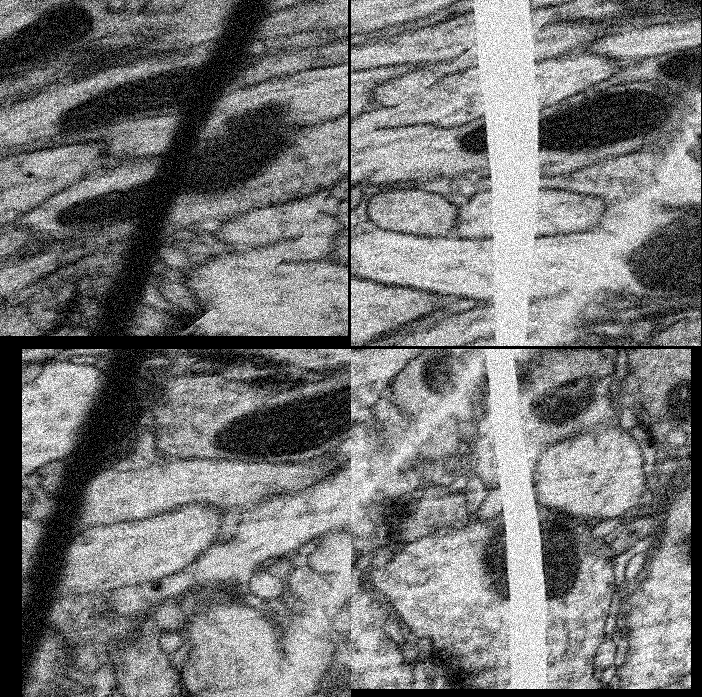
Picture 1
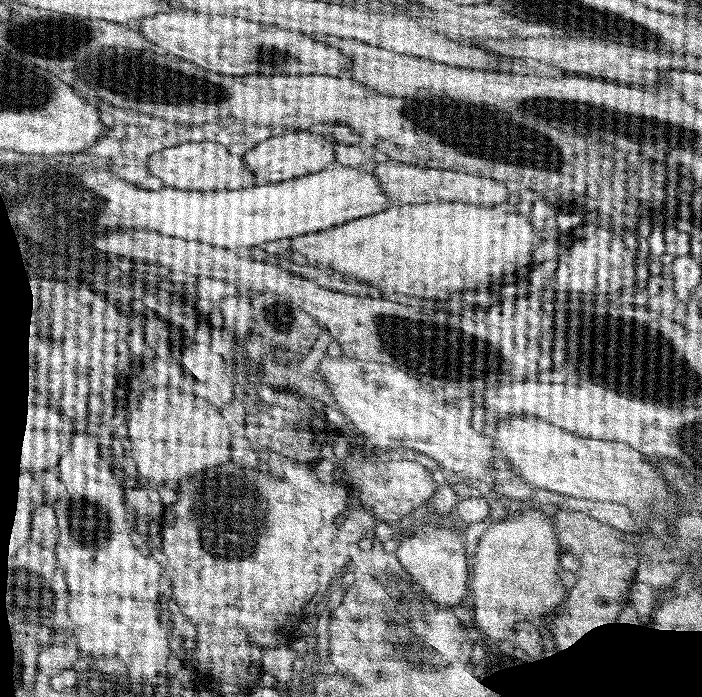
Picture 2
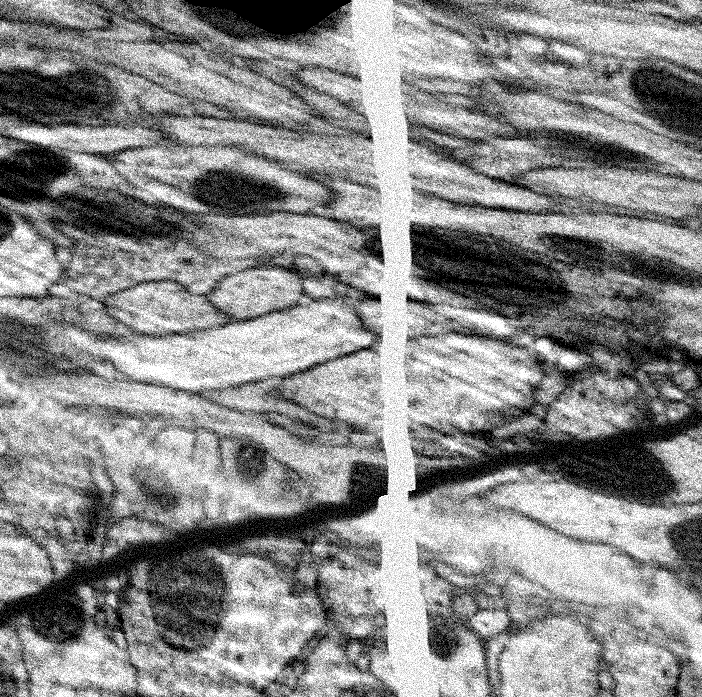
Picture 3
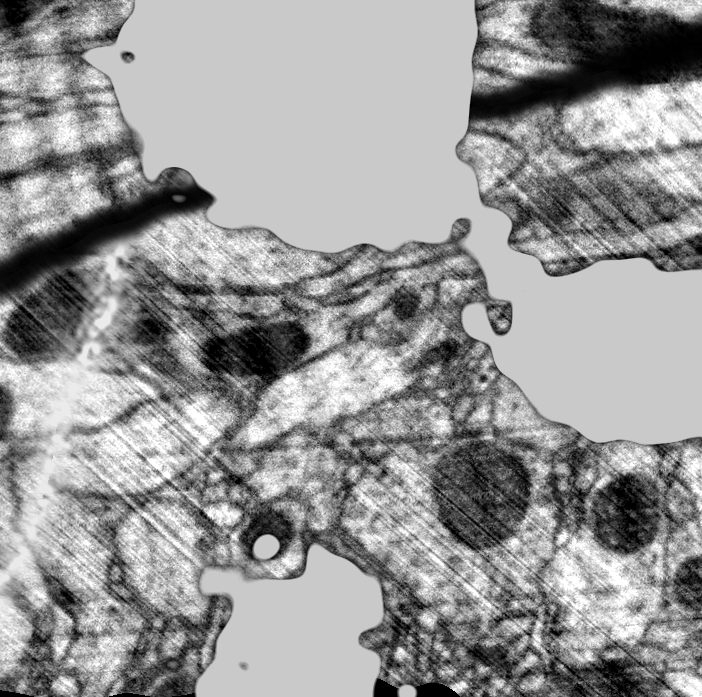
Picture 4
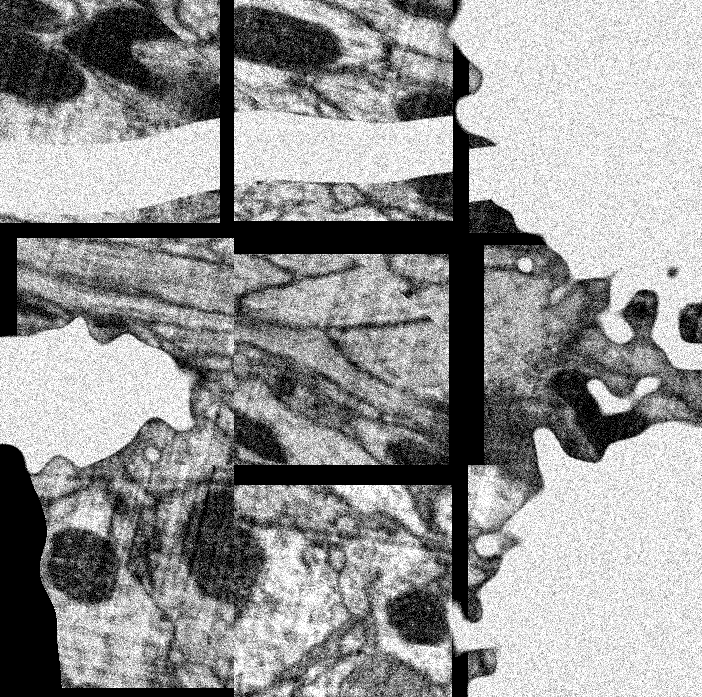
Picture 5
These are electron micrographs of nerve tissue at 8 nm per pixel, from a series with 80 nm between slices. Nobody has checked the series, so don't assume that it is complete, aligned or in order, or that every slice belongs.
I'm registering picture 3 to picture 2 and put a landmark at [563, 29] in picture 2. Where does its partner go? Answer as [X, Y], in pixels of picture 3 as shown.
[566, 161]

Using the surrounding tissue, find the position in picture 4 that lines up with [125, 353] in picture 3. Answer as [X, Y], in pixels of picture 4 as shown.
[517, 212]

